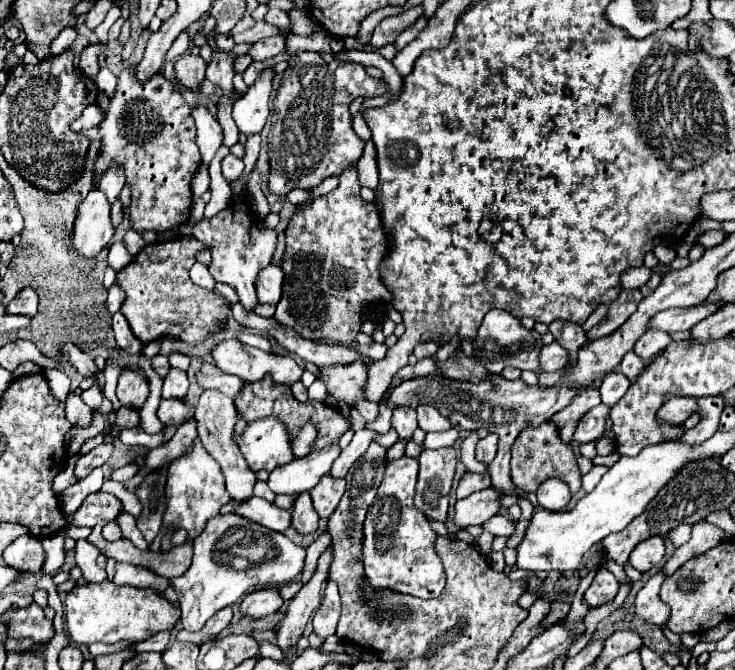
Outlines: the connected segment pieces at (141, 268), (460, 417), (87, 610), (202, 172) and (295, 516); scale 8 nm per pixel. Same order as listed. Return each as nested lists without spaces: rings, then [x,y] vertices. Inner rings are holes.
[[[194,237],[152,243],[146,245],[128,267],[118,271],[116,285],[126,293],[120,311],[142,343],[168,335],[196,345],[210,331],[226,323],[228,303],[224,303],[224,297],[194,285],[188,275],[190,267],[196,263],[196,251],[200,249],[206,249],[206,245]]]
[[[428,375],[396,383],[394,387],[390,387],[386,403],[390,403],[390,409],[396,407],[418,409],[418,405],[432,405],[436,411],[440,411],[444,417],[448,417],[454,425],[458,425],[464,431],[484,427],[490,433],[496,433],[500,441],[496,459],[490,463],[490,477],[494,489],[502,491],[502,497],[508,497],[516,495],[516,487],[510,481],[510,445],[514,443],[514,439],[522,429],[538,427],[540,423],[548,421],[554,413],[564,409],[576,393],[578,389],[572,387],[558,387],[558,389],[540,389],[536,385],[526,387],[520,379],[506,381],[500,375],[490,375],[490,379],[480,379],[478,383],[456,381],[444,375]]]
[[[110,581],[102,583],[82,583],[74,587],[66,599],[66,627],[70,639],[80,645],[90,645],[94,641],[100,643],[118,643],[118,641],[144,641],[156,635],[158,631],[172,631],[176,621],[180,619],[180,611],[172,607],[164,597],[152,593],[152,589],[140,587],[118,587]]]
[[[200,165],[198,173],[194,175],[194,181],[192,181],[192,191],[194,191],[194,197],[202,197],[208,189],[210,189],[208,167],[206,167],[206,165]]]
[[[302,493],[296,497],[292,509],[290,509],[290,515],[292,515],[292,527],[302,533],[302,535],[308,535],[308,533],[314,533],[318,529],[318,513],[314,511],[312,503],[310,503],[310,495],[308,493]]]

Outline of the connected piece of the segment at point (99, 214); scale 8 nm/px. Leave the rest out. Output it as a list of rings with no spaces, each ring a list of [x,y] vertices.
[[[94,189],[78,205],[78,219],[74,219],[74,231],[70,239],[70,249],[86,259],[98,255],[114,235],[110,225],[110,205],[106,197]]]

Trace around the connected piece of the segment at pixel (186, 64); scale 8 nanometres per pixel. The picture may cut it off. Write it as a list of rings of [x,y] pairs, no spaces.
[[[184,53],[176,63],[176,79],[190,87],[192,91],[196,91],[196,85],[200,81],[204,81],[204,71],[206,71],[206,61],[200,55],[192,55],[192,53]]]

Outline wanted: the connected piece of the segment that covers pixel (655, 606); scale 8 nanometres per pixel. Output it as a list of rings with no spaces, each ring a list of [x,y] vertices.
[[[658,571],[646,581],[646,585],[636,595],[636,615],[648,623],[656,623],[658,627],[662,627],[670,615],[670,609],[658,597],[658,591],[664,579],[666,575]]]

